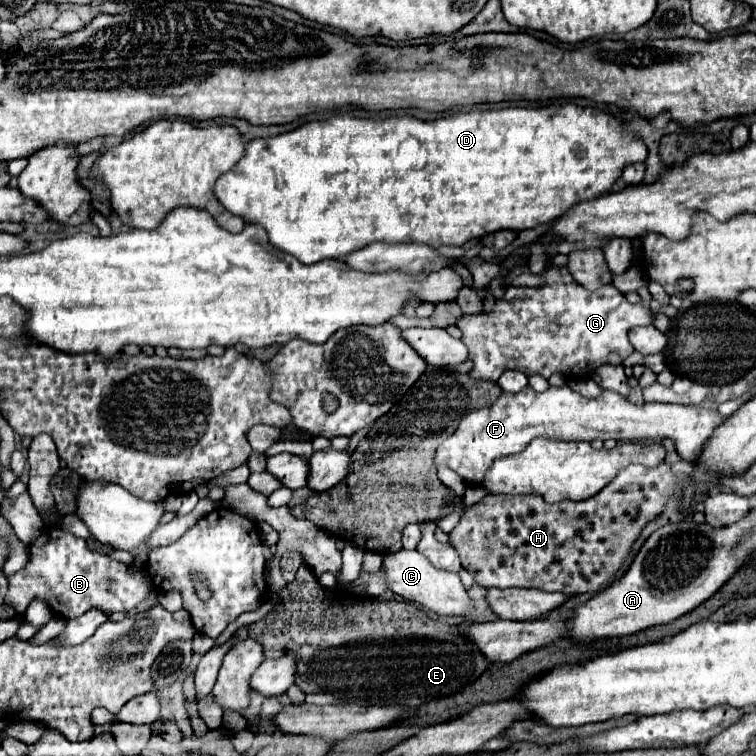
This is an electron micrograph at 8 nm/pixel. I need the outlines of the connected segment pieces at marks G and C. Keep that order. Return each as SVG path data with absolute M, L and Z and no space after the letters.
M548 266L545 273L540 273L539 277L544 279L545 285L533 289L533 295L529 299L521 301L501 299L495 303L493 313L475 315L475 325L473 325L473 315L465 315L457 321L463 333L463 343L469 347L469 359L475 365L471 371L473 377L497 381L505 369L515 369L525 375L539 373L543 377L549 377L551 373L565 373L567 377L585 377L591 375L597 367L611 363L611 353L617 353L617 363L629 357L633 353L633 347L629 345L627 339L629 329L635 325L653 323L653 313L643 303L629 303L625 295L619 291L615 295L601 295L587 291L569 275L567 266L561 269Z
M401 549L397 553L389 553L383 557L381 569L385 571L387 589L393 591L395 595L407 599L407 601L415 601L415 603L431 609L433 613L439 613L439 615L463 615L463 617L467 617L471 613L471 599L469 599L465 587L461 585L459 575L435 569L429 563L429 559L425 559L419 551Z

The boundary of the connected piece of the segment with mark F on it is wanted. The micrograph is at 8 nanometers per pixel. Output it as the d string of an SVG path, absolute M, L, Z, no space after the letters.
M529 385L519 393L501 393L501 397L481 407L473 413L469 413L465 419L461 419L457 431L441 443L437 449L435 463L437 467L447 465L455 473L461 475L461 479L467 485L481 485L485 479L485 473L491 469L493 461L499 457L509 457L515 453L521 453L533 439L537 437L555 437L555 439L579 439L579 441L593 441L593 439L615 439L615 441L637 441L637 439L673 439L677 453L691 465L695 465L697 457L701 455L701 445L711 437L715 427L725 421L717 415L717 411L707 411L699 407L689 405L665 405L665 403L645 403L645 405L633 405L623 395L615 391L603 391L599 399L587 399L575 391L571 391L567 385L563 387L549 387L545 393L533 391Z

